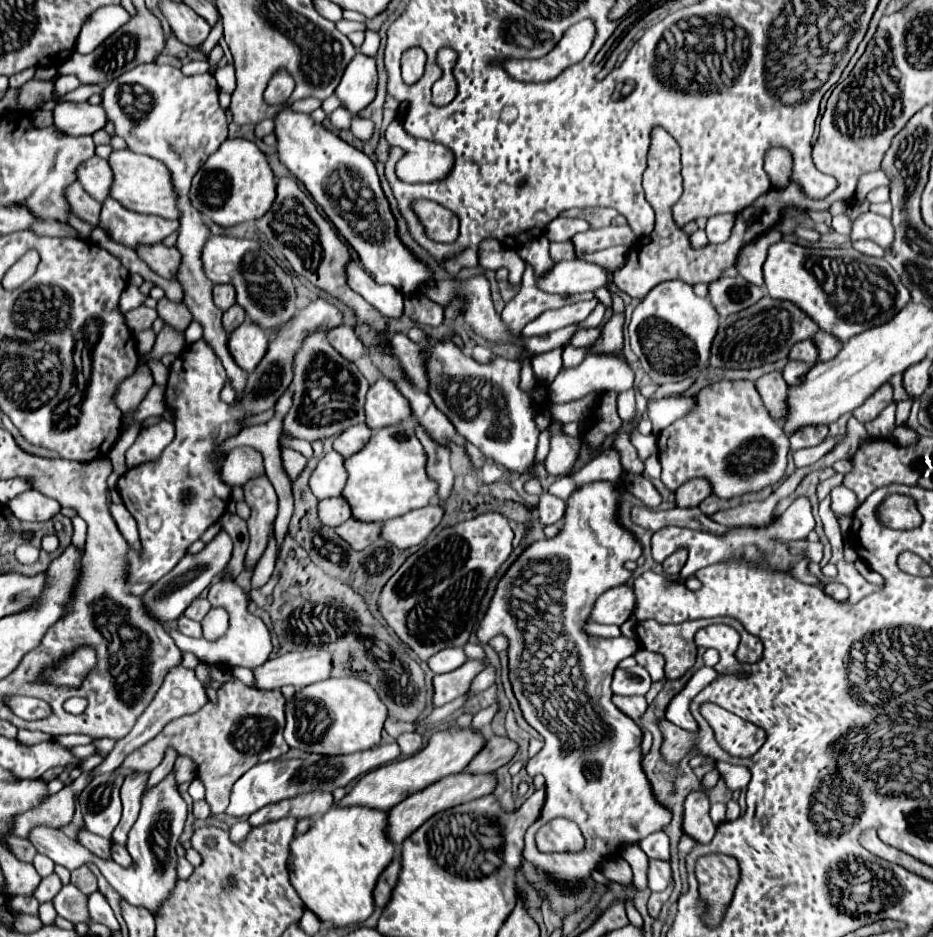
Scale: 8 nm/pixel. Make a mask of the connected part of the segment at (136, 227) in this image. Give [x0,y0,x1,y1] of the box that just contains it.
[97,196,179,250]

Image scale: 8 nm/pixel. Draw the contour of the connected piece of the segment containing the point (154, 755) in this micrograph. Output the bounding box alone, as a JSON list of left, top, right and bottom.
[123,678,289,816]

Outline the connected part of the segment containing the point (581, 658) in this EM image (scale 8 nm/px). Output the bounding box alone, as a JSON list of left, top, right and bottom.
[477,482,671,890]

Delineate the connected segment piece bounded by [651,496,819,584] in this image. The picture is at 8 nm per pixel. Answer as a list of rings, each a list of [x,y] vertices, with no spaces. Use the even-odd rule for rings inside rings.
[[[799,496],[791,502],[791,506],[779,514],[769,526],[763,528],[733,528],[727,530],[725,534],[717,536],[717,534],[709,534],[709,532],[701,532],[701,530],[691,530],[691,528],[677,528],[677,526],[665,526],[661,530],[657,530],[651,538],[651,554],[655,562],[663,562],[669,554],[673,554],[673,550],[677,550],[677,546],[687,546],[689,550],[689,560],[685,564],[685,568],[681,570],[677,582],[684,584],[687,576],[695,574],[697,570],[711,566],[719,560],[733,560],[733,558],[745,558],[745,560],[761,560],[761,562],[769,562],[769,566],[777,568],[777,570],[787,570],[791,572],[795,578],[801,578],[807,584],[817,584],[819,578],[815,574],[809,572],[809,560],[803,554],[791,554],[789,552],[789,542],[793,540],[807,540],[809,532],[815,528],[815,520],[811,514],[811,502],[807,496]]]

